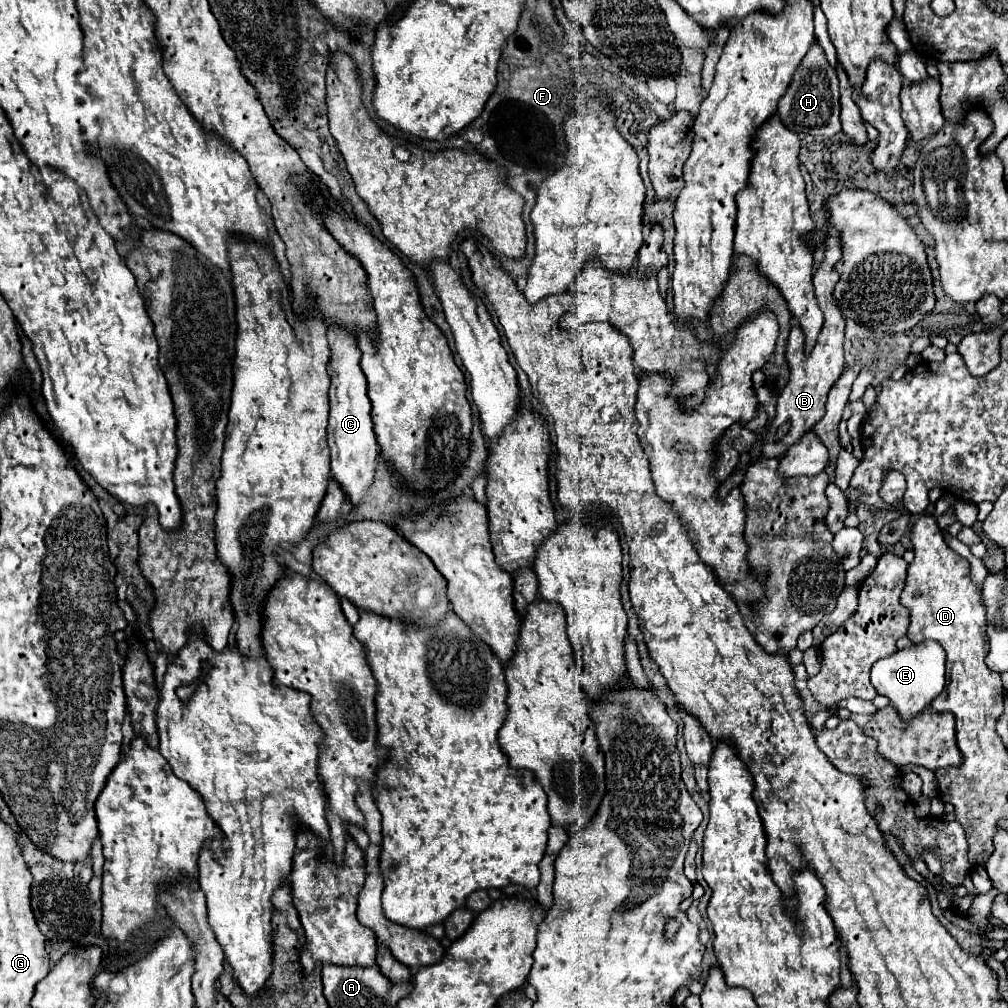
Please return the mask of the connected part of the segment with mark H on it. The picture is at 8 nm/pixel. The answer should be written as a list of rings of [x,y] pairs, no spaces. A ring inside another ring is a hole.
[[[813,43],[807,55],[803,57],[799,69],[795,71],[795,77],[779,101],[779,117],[781,123],[799,133],[799,135],[835,135],[841,131],[839,123],[839,81],[835,71],[825,59],[823,49]],[[835,97],[835,99],[831,99]]]

